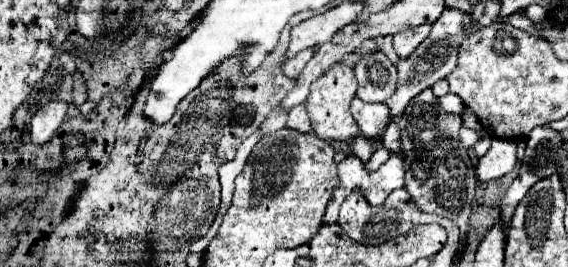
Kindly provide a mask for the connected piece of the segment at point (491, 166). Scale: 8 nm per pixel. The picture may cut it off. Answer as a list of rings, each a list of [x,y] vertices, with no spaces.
[[[493,137],[491,139],[491,149],[477,163],[477,179],[479,179],[479,183],[485,183],[485,181],[507,175],[517,163],[515,149],[517,149],[515,141]]]

